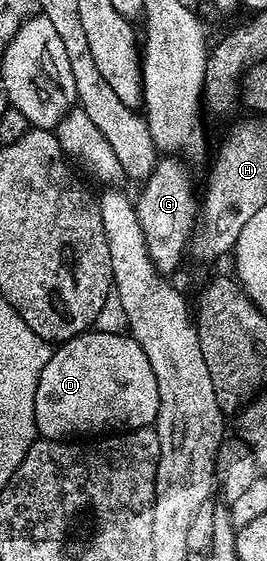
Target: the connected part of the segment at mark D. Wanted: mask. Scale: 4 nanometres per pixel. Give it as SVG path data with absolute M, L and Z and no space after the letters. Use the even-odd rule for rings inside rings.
M81 332L75 338L58 343L53 357L39 374L39 386L35 390L35 422L38 433L47 440L66 438L97 438L102 434L134 432L136 428L156 425L159 414L159 382L143 346L135 338L120 332Z

